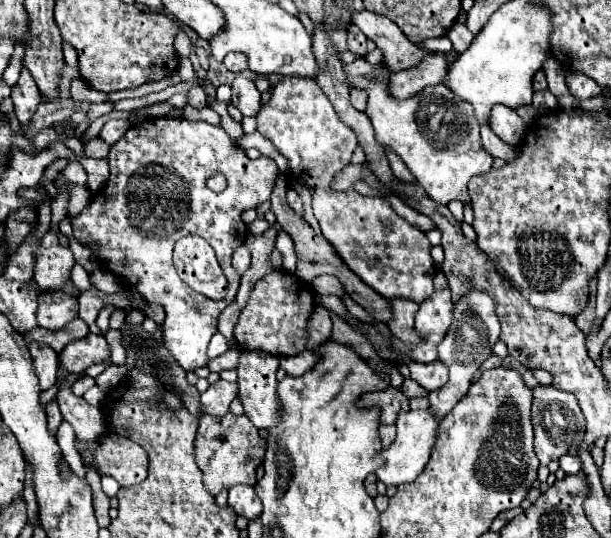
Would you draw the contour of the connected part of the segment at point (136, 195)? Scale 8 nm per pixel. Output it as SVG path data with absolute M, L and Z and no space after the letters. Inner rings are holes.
M156 117L130 127L126 135L110 147L108 163L110 163L110 179L106 187L100 191L100 195L92 197L92 205L88 205L80 215L72 219L74 237L84 245L100 243L104 257L100 261L102 263L106 261L106 269L114 273L122 285L128 285L134 291L138 291L146 301L150 303L154 301L164 307L166 311L166 319L162 323L164 345L170 349L174 359L186 371L206 367L206 363L210 361L206 349L212 335L218 329L218 315L222 313L224 307L228 307L234 301L240 287L240 277L230 265L232 251L240 247L248 237L248 227L244 225L240 215L242 211L258 207L260 203L270 199L278 167L270 157L260 157L252 161L242 147L232 143L222 125L212 125L206 121L190 121L180 117ZM216 173L222 173L228 179L228 187L222 193L214 193L206 185L208 179ZM184 235L200 235L214 247L218 263L228 279L228 293L222 301L206 299L204 295L198 295L186 283L182 283L182 279L178 279L178 273L174 271L172 265L172 247Z

